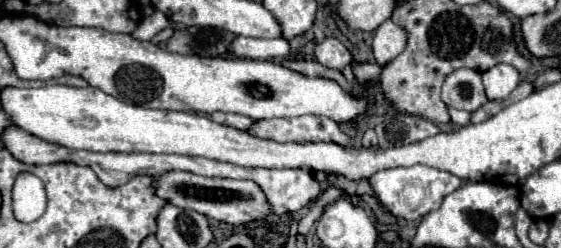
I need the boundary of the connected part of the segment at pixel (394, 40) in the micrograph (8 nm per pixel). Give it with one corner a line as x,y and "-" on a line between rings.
392,20
378,26
374,32
374,44
372,44
376,62
380,66
386,66
388,62
392,62
398,54
404,52
406,40
408,36
404,34
404,30
400,30
400,26
396,26

